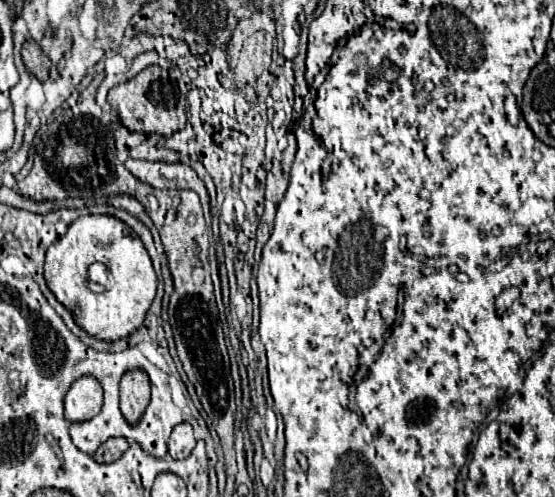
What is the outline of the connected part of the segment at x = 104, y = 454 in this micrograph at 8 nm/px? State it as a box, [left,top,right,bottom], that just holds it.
[93,438,129,464]

